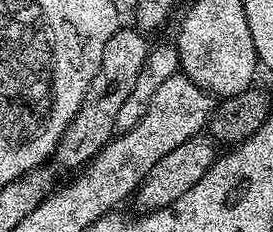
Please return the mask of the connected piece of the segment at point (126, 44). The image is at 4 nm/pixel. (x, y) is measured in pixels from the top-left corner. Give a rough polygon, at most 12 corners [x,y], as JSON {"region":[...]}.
{"region":[[120,26],[56,160],[81,169],[115,135],[151,41]]}

